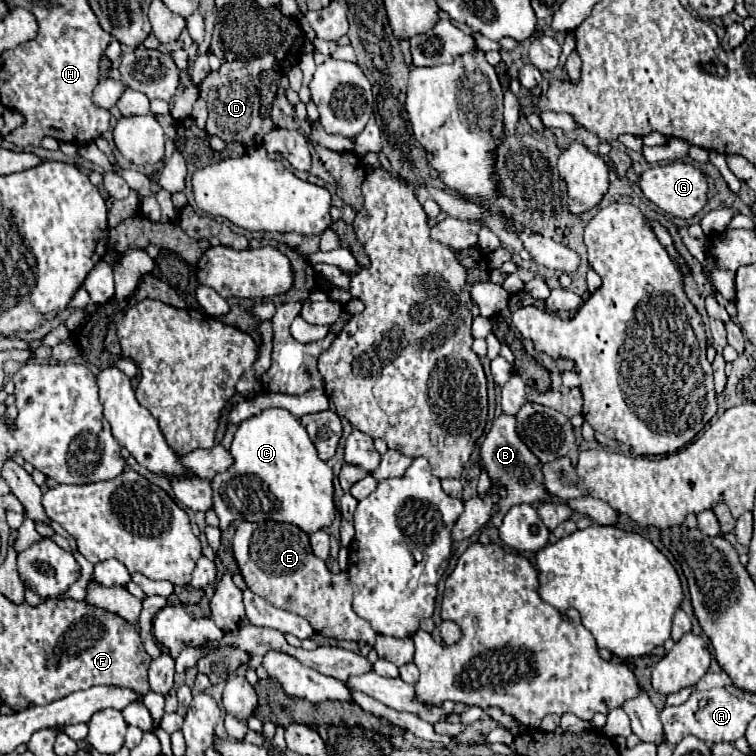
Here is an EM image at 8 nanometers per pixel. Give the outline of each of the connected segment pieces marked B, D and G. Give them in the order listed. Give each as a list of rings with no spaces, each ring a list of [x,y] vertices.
[[[500,414],[494,424],[492,424],[492,430],[488,432],[484,444],[482,444],[482,468],[488,470],[490,474],[490,480],[492,484],[500,484],[504,490],[502,490],[502,500],[498,502],[496,506],[496,514],[492,516],[492,520],[488,522],[488,526],[500,526],[504,514],[510,510],[510,506],[514,504],[522,504],[522,502],[528,502],[528,504],[534,504],[534,502],[562,502],[558,498],[552,498],[548,496],[544,484],[542,484],[542,472],[540,472],[540,462],[538,458],[526,448],[526,444],[518,438],[516,434],[516,418],[510,416],[510,414]]]
[[[260,56],[252,60],[234,60],[224,62],[220,70],[210,72],[206,80],[200,84],[200,98],[208,102],[208,134],[222,138],[224,142],[240,142],[244,146],[256,146],[262,142],[264,134],[274,128],[270,118],[262,118],[260,114],[260,90],[256,78],[260,76],[262,62],[270,60],[270,56]]]
[[[674,162],[674,164],[650,168],[650,170],[642,172],[638,184],[640,184],[644,196],[650,202],[654,202],[660,210],[664,210],[666,214],[670,214],[672,218],[684,218],[684,220],[688,220],[688,218],[696,216],[704,208],[704,204],[706,204],[706,194],[708,194],[706,178],[692,164]]]

